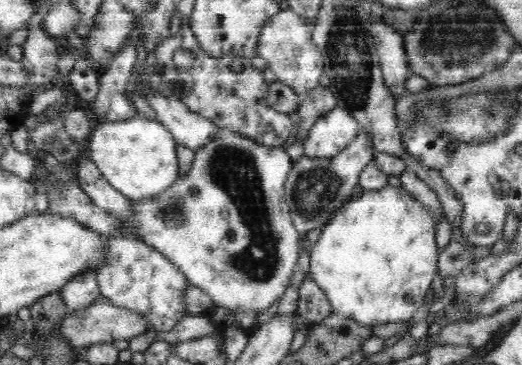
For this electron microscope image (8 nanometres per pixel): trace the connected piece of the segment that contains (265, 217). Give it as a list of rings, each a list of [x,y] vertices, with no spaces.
[[[219,129],[219,138],[213,141],[213,144],[206,146],[198,155],[195,155],[194,169],[192,173],[187,175],[187,178],[178,178],[177,182],[173,185],[172,189],[160,194],[157,198],[152,198],[150,201],[134,203],[136,210],[137,222],[139,225],[140,233],[145,239],[145,244],[150,247],[156,248],[167,260],[170,260],[184,278],[188,285],[193,285],[202,289],[210,296],[215,307],[222,307],[230,309],[235,315],[242,314],[242,316],[254,316],[260,313],[266,313],[268,309],[272,309],[276,303],[284,298],[286,289],[290,287],[290,279],[294,275],[294,269],[297,267],[298,257],[300,257],[300,238],[299,231],[293,224],[288,204],[284,195],[284,186],[286,180],[289,178],[295,166],[292,159],[287,155],[284,148],[264,148],[236,135],[230,134],[228,130]]]

